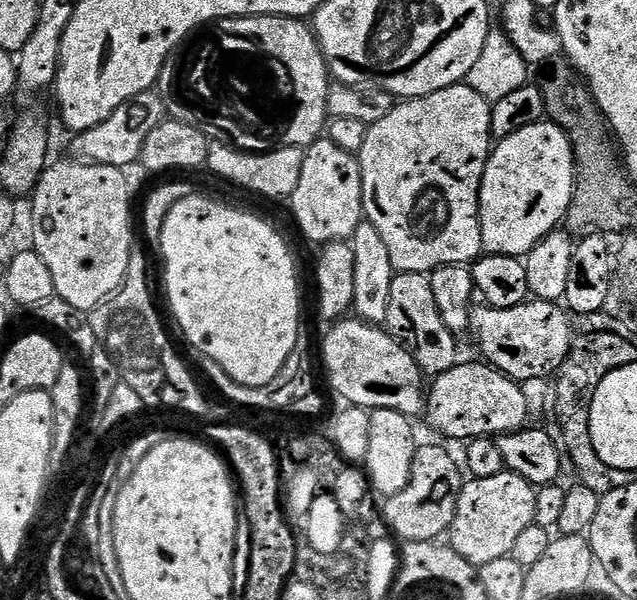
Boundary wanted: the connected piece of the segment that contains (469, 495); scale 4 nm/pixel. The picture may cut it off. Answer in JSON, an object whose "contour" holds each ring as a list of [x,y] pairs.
{"contour":[[[509,471],[493,474],[493,478],[468,479],[459,495],[457,514],[451,523],[450,548],[476,566],[509,556],[518,536],[535,523],[537,498],[535,485]]]}

